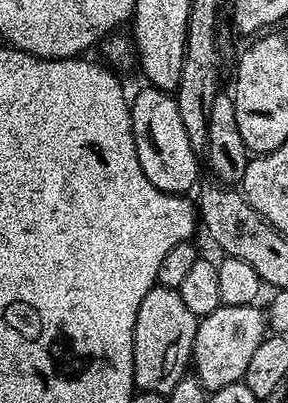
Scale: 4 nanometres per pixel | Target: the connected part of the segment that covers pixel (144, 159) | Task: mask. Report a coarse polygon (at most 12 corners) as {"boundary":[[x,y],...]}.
{"boundary":[[132,93],[129,117],[143,174],[159,190],[197,180],[176,99]]}

